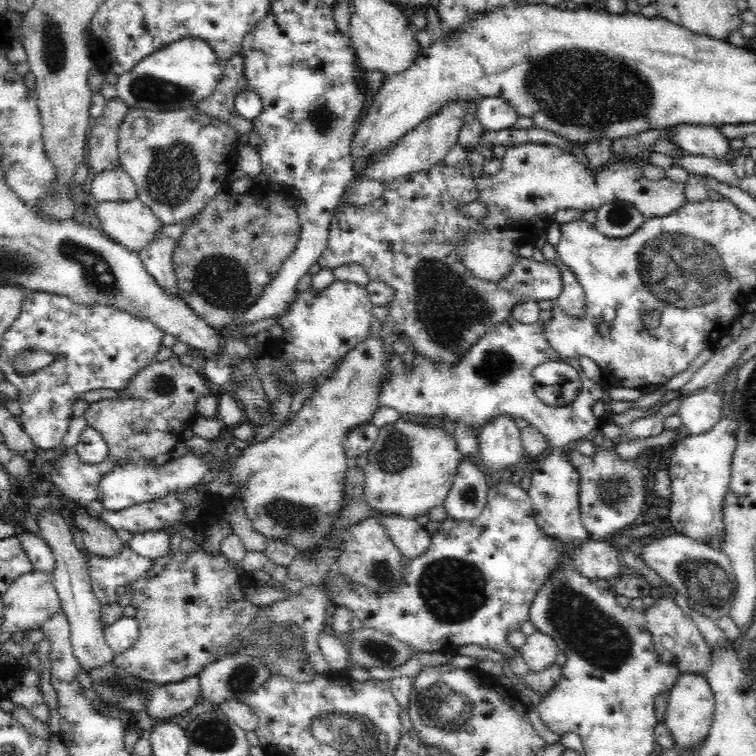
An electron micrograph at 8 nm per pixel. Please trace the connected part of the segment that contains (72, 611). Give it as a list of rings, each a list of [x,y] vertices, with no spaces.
[[[44,509],[38,512],[34,523],[40,531],[40,537],[53,553],[57,567],[53,572],[53,584],[57,595],[62,603],[63,614],[67,617],[71,628],[71,642],[74,655],[78,657],[80,668],[86,673],[94,667],[102,666],[105,662],[112,661],[116,655],[107,645],[103,629],[100,622],[100,609],[102,608],[99,600],[92,592],[90,579],[88,579],[88,567],[83,557],[83,553],[76,548],[73,533],[67,526],[67,516],[58,514],[52,509]]]

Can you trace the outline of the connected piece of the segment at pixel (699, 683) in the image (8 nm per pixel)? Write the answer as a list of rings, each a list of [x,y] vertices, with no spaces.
[[[682,673],[669,690],[664,722],[670,729],[673,748],[678,753],[682,749],[695,749],[706,740],[714,718],[715,698],[707,679],[700,673]]]

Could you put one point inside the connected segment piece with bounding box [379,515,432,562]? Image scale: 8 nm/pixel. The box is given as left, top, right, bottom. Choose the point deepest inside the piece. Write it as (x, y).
(412, 540)

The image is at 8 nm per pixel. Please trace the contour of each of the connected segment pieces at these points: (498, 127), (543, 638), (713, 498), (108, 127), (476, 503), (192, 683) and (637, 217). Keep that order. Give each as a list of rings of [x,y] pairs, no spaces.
[[[490,96],[480,102],[477,117],[485,131],[498,132],[512,128],[519,116],[505,99]]]
[[[536,631],[535,634],[527,638],[520,652],[531,670],[539,671],[546,665],[553,663],[556,660],[556,654],[560,651],[554,638],[544,632]]]
[[[736,361],[721,376],[721,418],[710,430],[700,435],[682,436],[673,444],[670,468],[667,473],[671,480],[672,501],[668,506],[670,517],[667,521],[675,532],[694,541],[708,542],[714,536],[724,536],[726,531],[723,515],[724,496],[731,480],[731,461],[735,452],[737,422],[731,410],[731,396],[735,392],[740,366]]]
[[[120,98],[107,101],[106,107],[98,118],[92,120],[92,126],[87,135],[87,164],[94,173],[119,168],[117,136],[120,124],[124,122],[130,106]]]
[[[460,460],[444,508],[454,520],[474,520],[486,506],[488,487],[484,475],[470,461]]]
[[[190,676],[178,683],[155,684],[149,703],[145,708],[146,716],[156,723],[170,721],[174,716],[189,711],[198,700],[198,677]]]
[[[622,200],[608,201],[596,211],[594,226],[608,238],[626,238],[636,232],[646,219],[634,204]]]

